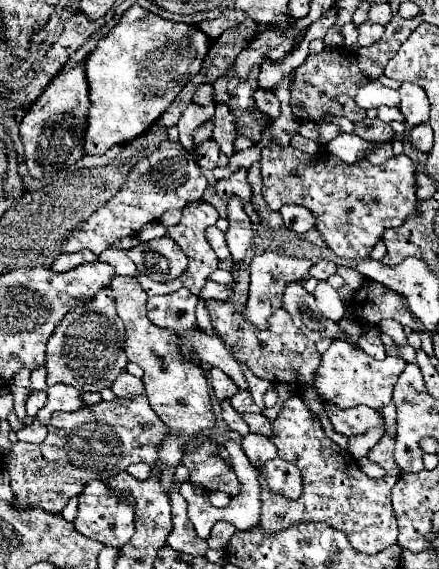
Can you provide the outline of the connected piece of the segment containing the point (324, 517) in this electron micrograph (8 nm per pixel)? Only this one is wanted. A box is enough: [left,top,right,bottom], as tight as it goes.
[259,395,397,553]

